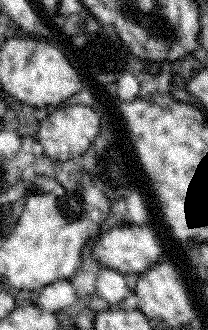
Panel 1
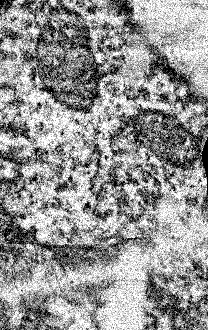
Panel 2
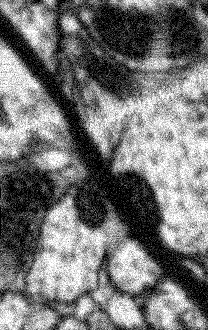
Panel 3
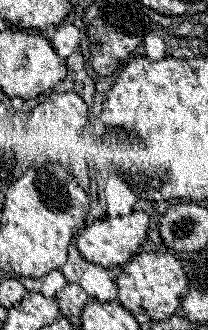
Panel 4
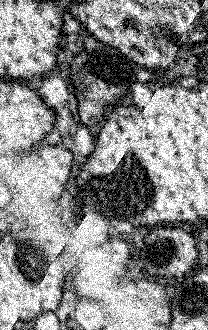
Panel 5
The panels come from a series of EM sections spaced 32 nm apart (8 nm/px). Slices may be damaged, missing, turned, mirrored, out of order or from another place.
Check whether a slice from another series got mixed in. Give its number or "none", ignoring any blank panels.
2

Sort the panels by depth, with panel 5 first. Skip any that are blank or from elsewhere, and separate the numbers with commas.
5, 1, 4, 3

